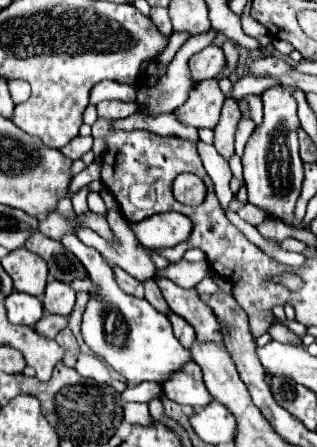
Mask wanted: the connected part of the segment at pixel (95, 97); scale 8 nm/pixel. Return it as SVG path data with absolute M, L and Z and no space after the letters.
M100 81L90 91L90 103L92 105L98 105L100 101L112 101L112 99L134 101L136 99L134 87L118 83L118 81Z

